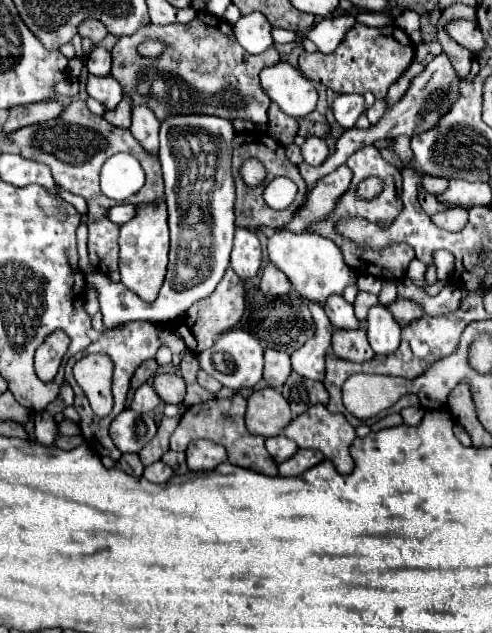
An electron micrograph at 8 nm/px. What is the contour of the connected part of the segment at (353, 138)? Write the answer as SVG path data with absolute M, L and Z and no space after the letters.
M442 53L438 57L434 57L426 69L416 75L408 87L408 91L404 93L404 97L388 107L388 111L384 113L384 117L372 125L370 129L346 129L342 133L342 137L338 139L338 147L336 147L336 153L332 153L328 157L328 161L320 167L310 167L308 163L300 163L300 174L304 177L304 181L308 183L308 189L312 189L312 181L318 181L320 177L324 177L324 173L330 173L332 169L336 169L338 165L344 165L346 159L360 147L364 145L372 145L374 141L378 139L396 139L400 135L406 135L406 137L412 137L412 135L418 135L418 133L424 133L428 129L434 129L436 123L450 111L450 107L456 103L456 99L460 97L460 79L452 67L452 63L448 61L448 57Z

